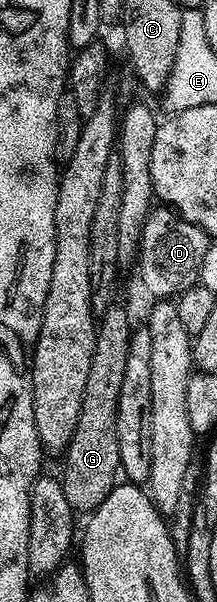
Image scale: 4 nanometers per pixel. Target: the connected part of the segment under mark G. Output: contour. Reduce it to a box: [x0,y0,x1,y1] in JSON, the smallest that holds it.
[61,302,133,514]

